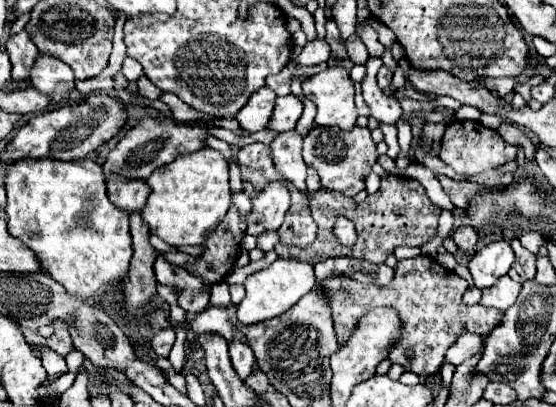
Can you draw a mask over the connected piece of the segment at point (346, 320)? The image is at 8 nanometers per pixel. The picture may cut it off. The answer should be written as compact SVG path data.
M419 255L415 259L403 259L397 263L395 277L387 287L365 285L349 277L331 277L319 281L325 289L333 289L331 309L333 309L333 323L337 329L339 345L345 345L357 317L367 313L373 307L393 307L399 311L403 321L403 335L401 341L391 349L389 359L391 363L399 363L405 371L413 371L421 377L433 375L445 357L445 351L457 341L457 337L465 331L479 333L479 335L494 329L495 323L501 321L503 311L482 305L465 305L463 293L465 285L469 285L463 277L455 275L453 271L441 267L435 259L427 255Z

